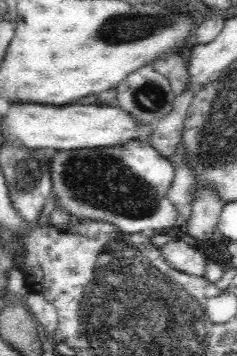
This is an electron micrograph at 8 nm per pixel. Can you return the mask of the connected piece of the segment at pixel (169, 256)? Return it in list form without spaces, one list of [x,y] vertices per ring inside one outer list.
[[[169,241],[161,249],[163,261],[179,273],[192,276],[203,276],[205,271],[205,256],[189,243],[184,241]]]

